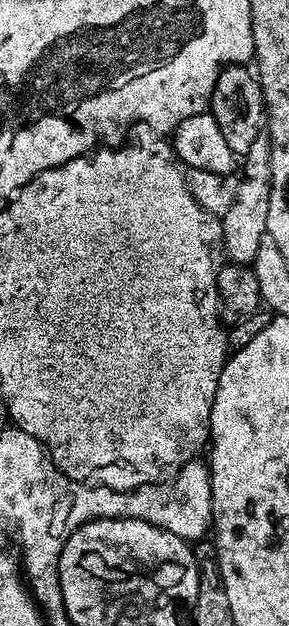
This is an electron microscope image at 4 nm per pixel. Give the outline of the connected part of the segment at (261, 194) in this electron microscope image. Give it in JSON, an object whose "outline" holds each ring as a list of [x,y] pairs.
{"outline":[[[260,135],[251,143],[251,151],[243,154],[239,165],[239,180],[235,203],[231,203],[231,211],[220,218],[220,244],[225,244],[225,253],[230,262],[249,265],[255,259],[261,238],[267,233],[267,207],[271,195],[271,149],[268,136]]]}

